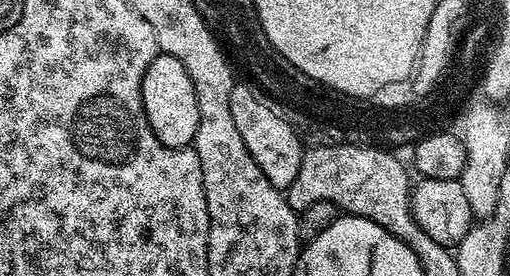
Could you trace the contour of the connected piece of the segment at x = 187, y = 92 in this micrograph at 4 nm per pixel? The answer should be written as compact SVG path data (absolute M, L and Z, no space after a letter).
M156 55L155 60L145 69L145 77L141 85L145 117L161 145L166 147L190 147L194 144L197 125L199 124L199 110L197 109L197 93L193 89L193 81L177 61L177 57Z

